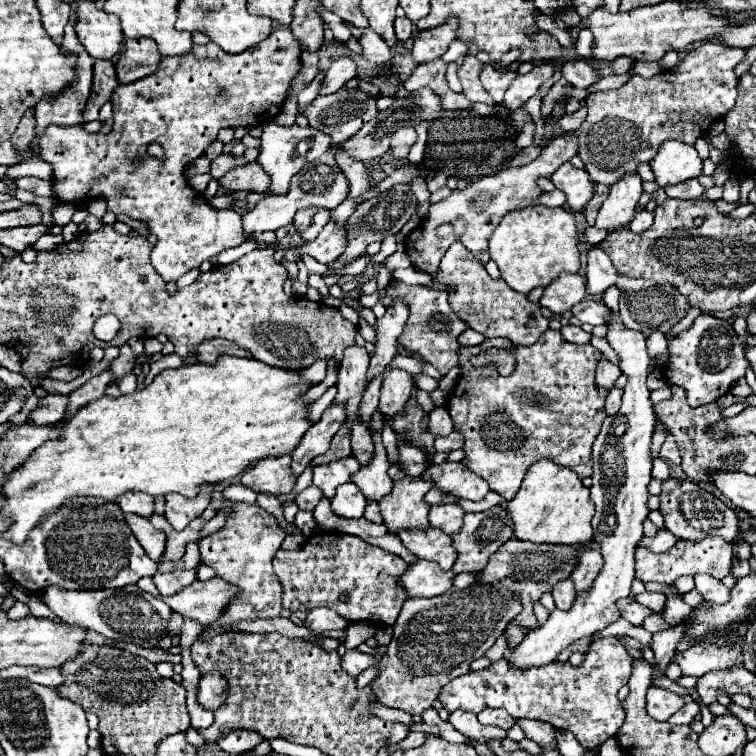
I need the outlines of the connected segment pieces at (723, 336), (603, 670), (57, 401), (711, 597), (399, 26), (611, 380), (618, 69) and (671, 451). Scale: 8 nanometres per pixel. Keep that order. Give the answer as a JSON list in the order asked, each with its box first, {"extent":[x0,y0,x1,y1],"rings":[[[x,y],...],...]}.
[{"extent":[665,314,749,406],"rings":[[[701,314],[693,326],[681,332],[669,342],[669,362],[665,366],[665,378],[669,384],[677,384],[687,390],[691,406],[701,406],[715,402],[719,396],[727,394],[731,386],[745,376],[749,362],[745,358],[745,346],[741,336],[733,330],[733,324],[711,314]]]},{"extent":[439,638,633,748],"rings":[[[601,638],[589,646],[585,660],[579,668],[569,662],[551,662],[547,666],[531,668],[521,672],[511,668],[505,658],[493,662],[489,668],[469,672],[449,682],[441,692],[439,700],[445,710],[465,710],[479,714],[489,708],[503,708],[513,718],[535,718],[555,728],[569,730],[585,748],[597,748],[607,738],[615,736],[625,720],[625,710],[617,692],[629,682],[633,658],[617,638]]]},{"extent":[27,394,69,426],"rings":[[[47,394],[45,398],[41,398],[39,406],[29,414],[27,420],[31,420],[37,426],[57,424],[65,416],[67,404],[69,404],[67,394]]]},{"extent":[695,574,729,604],"rings":[[[697,574],[695,576],[695,590],[709,602],[715,604],[725,604],[725,600],[729,600],[729,588],[713,578],[713,576],[705,576],[705,574]]]},{"extent":[395,18,413,40],"rings":[[[395,18],[395,34],[399,40],[409,40],[413,36],[413,22],[407,18]]]},{"extent":[595,356,621,390],"rings":[[[603,356],[603,358],[601,358],[601,364],[599,364],[599,368],[597,368],[597,376],[595,376],[597,388],[603,388],[603,390],[605,390],[605,388],[613,388],[619,376],[621,376],[619,366],[611,364],[611,362]]]},{"extent":[609,57,634,75],"rings":[[[619,57],[611,62],[609,66],[616,75],[628,72],[633,68],[634,60],[629,57]]]},{"extent":[659,434,681,464],"rings":[[[667,434],[665,442],[663,442],[663,446],[661,446],[659,456],[661,456],[663,460],[673,462],[673,464],[681,464],[681,456],[679,456],[679,450],[677,450],[677,444],[675,444],[673,434]]]}]

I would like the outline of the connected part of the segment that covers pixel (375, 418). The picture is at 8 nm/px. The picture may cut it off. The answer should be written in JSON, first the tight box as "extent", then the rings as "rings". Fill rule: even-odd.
{"extent":[351,410,391,502],"rings":[[[376,410],[370,420],[373,427],[372,440],[375,448],[375,456],[373,462],[365,468],[361,468],[359,472],[355,472],[351,476],[351,482],[355,482],[363,496],[367,500],[375,500],[379,502],[383,496],[387,496],[391,492],[391,478],[387,474],[391,462],[387,460],[387,450],[382,443],[382,428],[384,426],[384,416]]]}

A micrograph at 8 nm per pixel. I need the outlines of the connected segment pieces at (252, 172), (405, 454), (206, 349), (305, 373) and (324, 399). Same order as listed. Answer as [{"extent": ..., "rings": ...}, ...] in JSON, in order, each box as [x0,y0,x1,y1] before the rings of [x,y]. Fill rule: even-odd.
[{"extent":[219,162,271,192],"rings":[[[251,162],[245,168],[235,168],[233,172],[225,174],[219,184],[225,190],[247,190],[247,192],[269,192],[271,176],[257,164]]]},{"extent":[397,444,425,476],"rings":[[[399,444],[397,452],[399,452],[397,464],[403,468],[403,472],[407,472],[407,476],[421,476],[423,474],[425,452],[421,452],[419,448],[413,448],[409,444]]]},{"extent":[197,338,251,364],"rings":[[[213,338],[213,340],[205,340],[203,344],[197,346],[197,358],[203,364],[215,364],[219,360],[219,356],[223,354],[233,354],[233,356],[243,356],[249,358],[251,352],[247,352],[245,348],[237,348],[235,342],[231,340],[223,340],[223,338]]]},{"extent":[299,360,327,382],"rings":[[[317,360],[310,367],[299,371],[302,380],[310,380],[312,382],[321,382],[327,373],[327,361]]]},{"extent":[307,386,337,424],"rings":[[[331,386],[317,402],[313,402],[313,404],[307,406],[307,418],[309,418],[311,424],[315,424],[315,422],[321,418],[321,414],[325,412],[325,408],[333,402],[333,396],[335,396],[335,394],[337,394],[337,388]]]}]

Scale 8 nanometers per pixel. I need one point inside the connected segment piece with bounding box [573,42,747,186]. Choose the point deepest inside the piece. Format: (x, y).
(624, 128)

